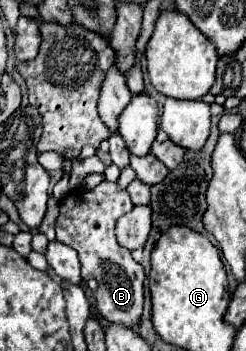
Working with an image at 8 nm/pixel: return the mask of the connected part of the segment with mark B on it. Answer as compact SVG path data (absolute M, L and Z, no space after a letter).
M103 181L93 191L77 189L71 191L61 201L61 213L57 217L57 241L69 245L77 251L81 261L83 279L97 279L99 289L95 291L97 309L109 321L123 327L135 327L143 313L143 267L131 257L131 253L121 247L115 239L115 223L121 215L133 209L131 197L117 183Z

